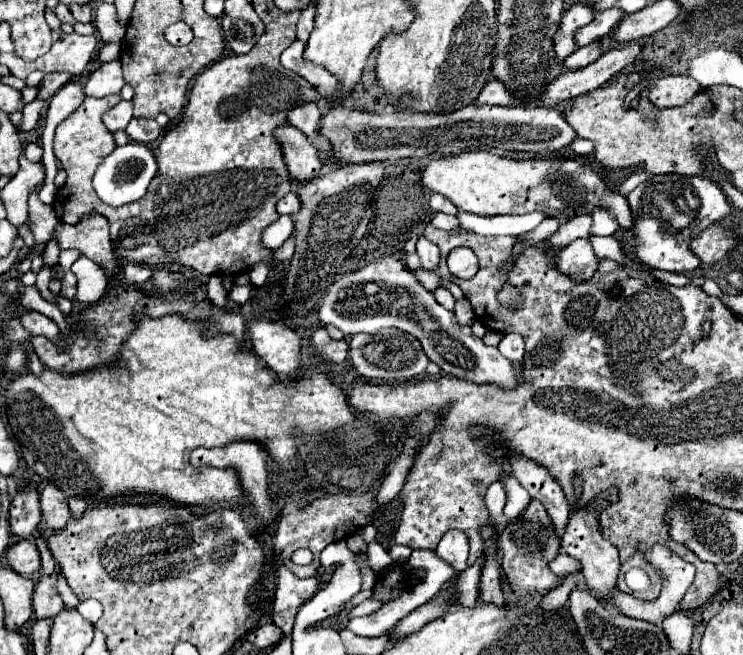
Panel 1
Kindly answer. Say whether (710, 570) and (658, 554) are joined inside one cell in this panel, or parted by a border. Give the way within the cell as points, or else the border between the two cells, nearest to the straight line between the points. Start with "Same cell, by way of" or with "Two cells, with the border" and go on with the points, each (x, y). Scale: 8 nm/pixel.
Two cells, with the border (678, 609), (682, 597), (684, 597), (686, 591), (689, 589), (689, 586), (694, 582), (695, 567), (693, 563), (690, 563), (688, 561), (688, 559)

